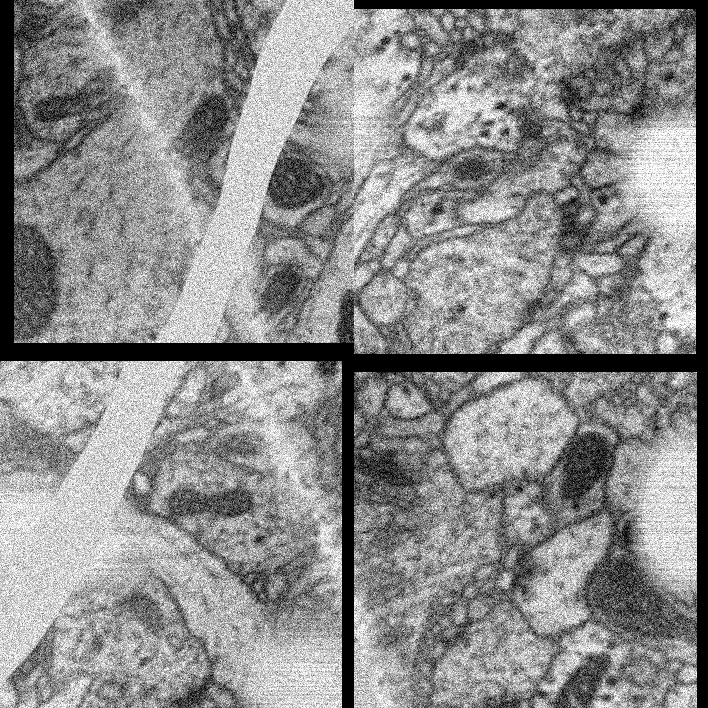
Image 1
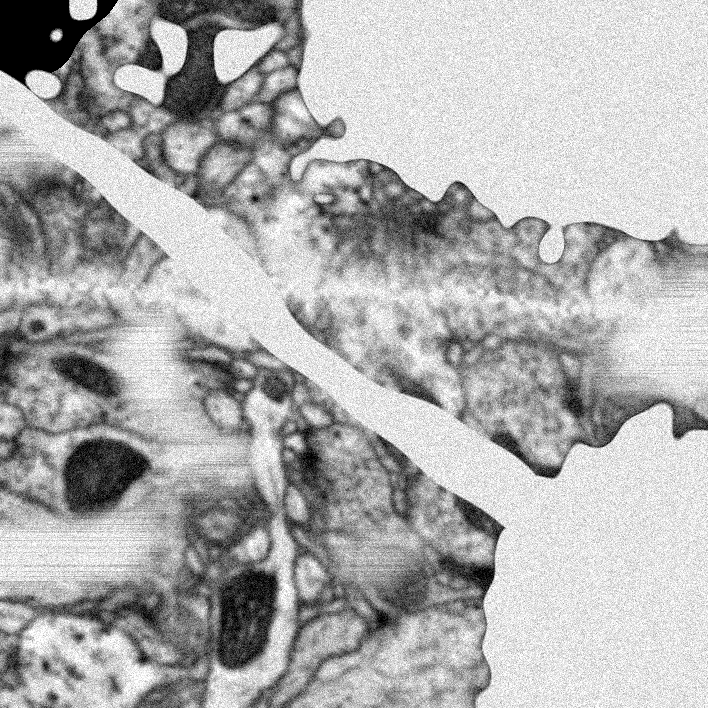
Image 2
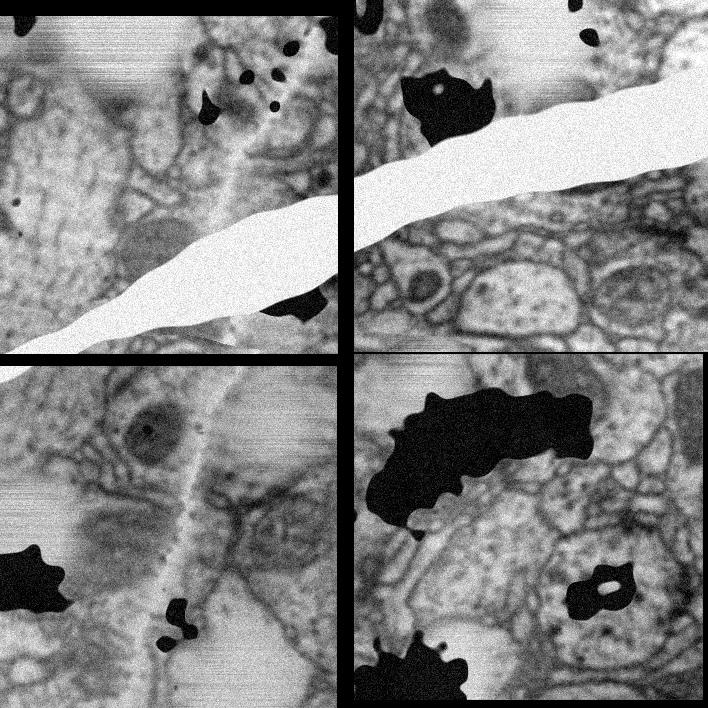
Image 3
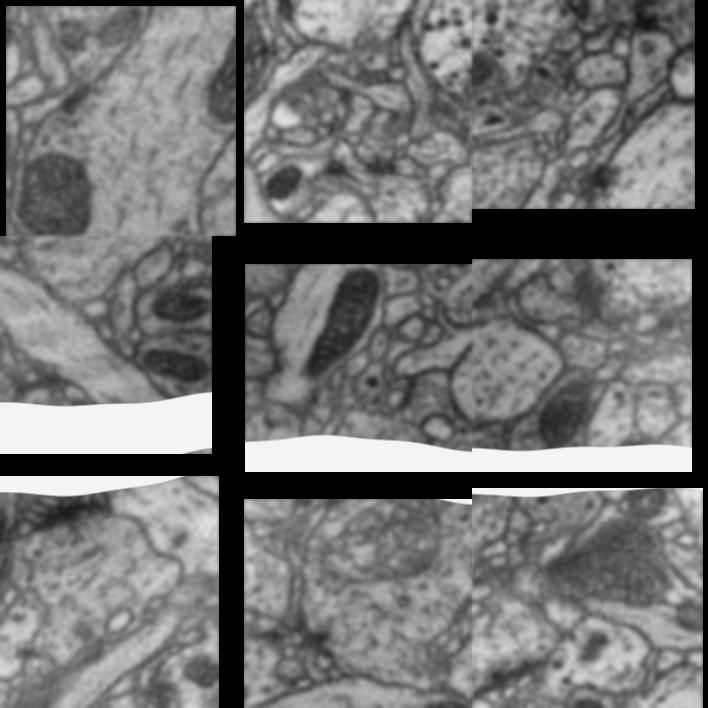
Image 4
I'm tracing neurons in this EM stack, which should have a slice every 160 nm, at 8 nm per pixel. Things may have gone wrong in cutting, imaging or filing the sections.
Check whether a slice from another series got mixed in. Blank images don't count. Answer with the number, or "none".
none

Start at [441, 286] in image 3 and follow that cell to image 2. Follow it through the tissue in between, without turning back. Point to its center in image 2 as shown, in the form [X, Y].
[270, 405]

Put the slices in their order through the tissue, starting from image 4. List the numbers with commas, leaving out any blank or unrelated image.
4, 1, 2, 3

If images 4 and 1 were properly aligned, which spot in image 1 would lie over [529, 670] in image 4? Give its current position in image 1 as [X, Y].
[530, 694]

